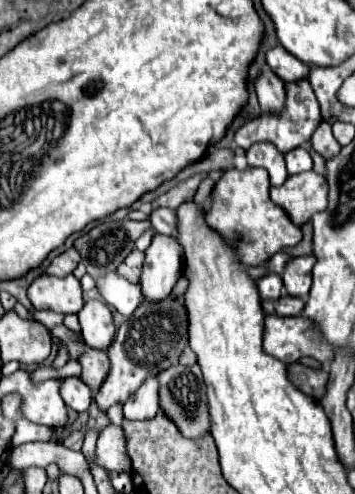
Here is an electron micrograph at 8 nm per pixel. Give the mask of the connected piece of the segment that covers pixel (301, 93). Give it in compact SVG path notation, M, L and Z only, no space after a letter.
M299 79L293 83L285 83L285 107L283 113L263 113L251 121L245 121L237 133L235 133L235 143L243 149L249 149L253 143L257 141L271 141L277 145L277 149L281 153L287 153L291 149L303 147L311 141L311 135L315 133L315 129L321 123L321 115L319 115L319 103L315 99L315 93L309 85L307 79Z

